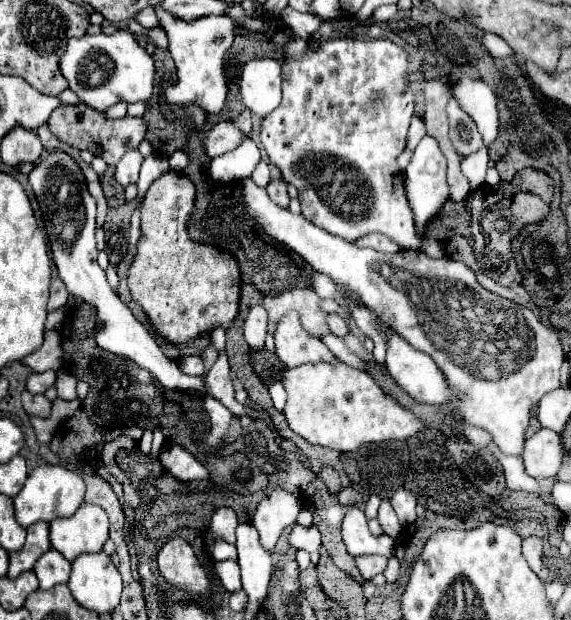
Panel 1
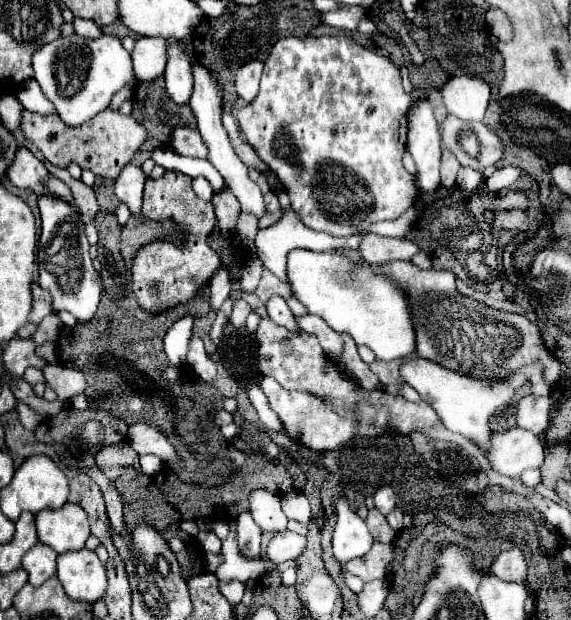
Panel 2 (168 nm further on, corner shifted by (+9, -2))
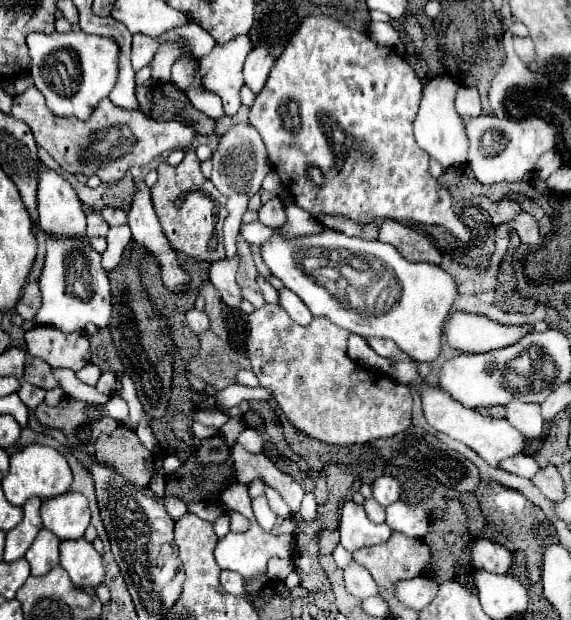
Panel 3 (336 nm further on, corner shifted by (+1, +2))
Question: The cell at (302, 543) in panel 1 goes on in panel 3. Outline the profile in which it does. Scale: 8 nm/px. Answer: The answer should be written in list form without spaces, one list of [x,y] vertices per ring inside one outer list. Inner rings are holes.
[[[252,523],[252,527],[246,533],[228,533],[224,539],[218,539],[214,557],[220,569],[232,569],[240,573],[244,579],[252,579],[256,575],[262,575],[266,571],[266,563],[270,557],[291,557],[294,551],[294,537],[292,535],[272,535],[260,529],[258,523]]]

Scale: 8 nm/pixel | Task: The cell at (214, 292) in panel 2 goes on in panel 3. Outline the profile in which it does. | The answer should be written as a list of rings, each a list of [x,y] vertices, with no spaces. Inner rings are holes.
[[[238,123],[220,137],[218,147],[214,149],[214,155],[212,155],[212,163],[214,163],[214,171],[212,171],[210,179],[216,185],[216,189],[222,195],[226,195],[226,199],[228,199],[226,201],[228,217],[224,221],[224,245],[226,245],[228,259],[232,259],[236,255],[236,235],[240,233],[242,215],[246,213],[248,199],[260,191],[260,185],[262,185],[264,177],[268,175],[268,171],[272,169],[272,165],[270,165],[266,147],[264,147],[256,127],[252,127],[250,123]]]

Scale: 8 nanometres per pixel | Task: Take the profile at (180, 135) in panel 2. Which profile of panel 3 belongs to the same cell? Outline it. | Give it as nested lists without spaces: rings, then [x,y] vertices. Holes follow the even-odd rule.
[[[28,87],[24,93],[14,97],[12,115],[32,129],[36,143],[42,145],[64,171],[72,175],[82,173],[86,177],[96,175],[104,183],[116,183],[132,165],[146,167],[164,151],[184,149],[196,137],[196,131],[180,121],[146,119],[140,111],[116,107],[110,99],[102,99],[86,121],[76,117],[58,117],[46,109],[46,101],[36,87]]]

